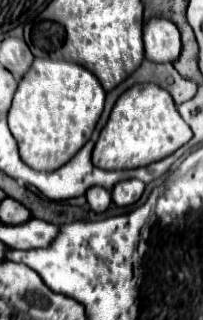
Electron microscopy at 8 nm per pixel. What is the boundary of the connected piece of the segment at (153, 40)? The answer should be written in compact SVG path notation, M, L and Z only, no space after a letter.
M164 18L148 20L144 26L144 50L150 62L176 62L180 56L180 32L176 24Z

